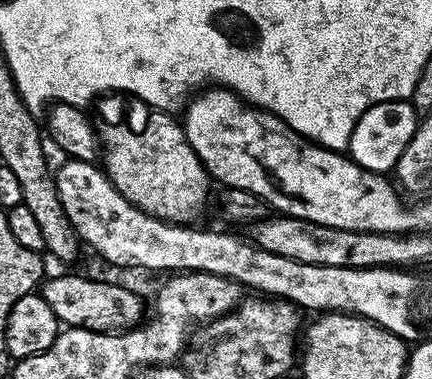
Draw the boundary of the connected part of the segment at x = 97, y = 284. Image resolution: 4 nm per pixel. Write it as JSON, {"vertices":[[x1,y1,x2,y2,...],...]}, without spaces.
{"vertices":[[67,273,49,279,43,284,42,294,46,305,62,316,65,328,86,328,88,331,119,333,137,326,145,318,144,303,128,287]]}

